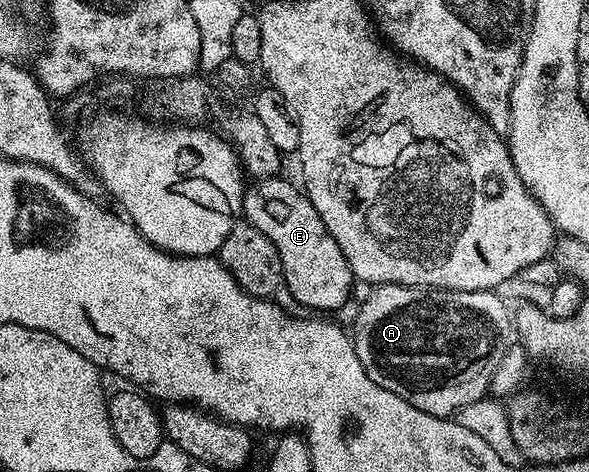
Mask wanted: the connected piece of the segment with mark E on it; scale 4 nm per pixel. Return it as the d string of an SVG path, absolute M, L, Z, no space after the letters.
M283 176L263 178L257 184L245 187L242 196L242 214L245 221L252 223L272 244L276 244L276 252L280 252L282 265L282 280L285 289L290 289L290 294L302 306L307 306L310 312L326 312L322 310L338 310L350 298L350 289L356 286L356 279L348 260L344 260L344 252L340 252L340 244L332 240L330 233L324 228L324 220L320 220L320 212L312 208L312 200L297 185L293 186Z

